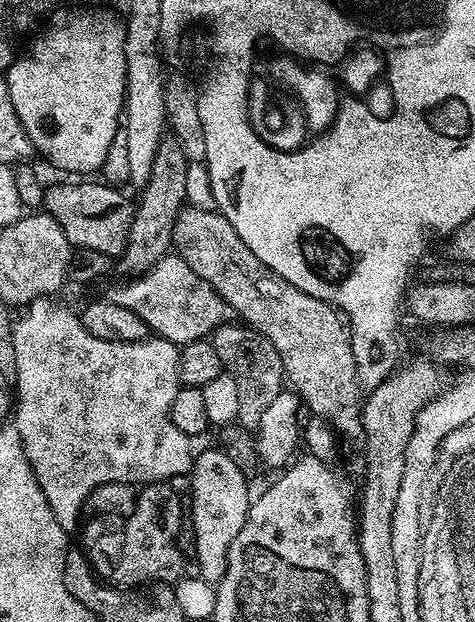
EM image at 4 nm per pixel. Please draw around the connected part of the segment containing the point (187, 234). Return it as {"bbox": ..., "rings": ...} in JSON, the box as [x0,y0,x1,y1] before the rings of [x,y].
{"bbox":[172,207,363,442],"rings":[[[185,207],[181,213],[178,214],[173,224],[173,244],[172,248],[175,250],[176,256],[182,257],[187,263],[187,267],[191,267],[191,271],[195,271],[195,275],[199,275],[199,279],[203,279],[207,283],[211,283],[211,287],[218,295],[226,301],[230,310],[234,314],[237,313],[242,322],[248,325],[250,329],[257,330],[275,347],[275,351],[279,351],[279,359],[283,363],[283,371],[285,372],[285,380],[291,386],[292,392],[296,393],[301,398],[304,408],[315,417],[323,417],[333,427],[334,433],[338,438],[349,441],[360,442],[363,434],[361,432],[361,415],[357,408],[359,405],[359,397],[357,401],[357,393],[359,394],[359,386],[357,383],[357,372],[355,371],[355,355],[353,354],[353,342],[351,340],[350,330],[347,328],[346,322],[343,320],[342,314],[330,302],[320,301],[318,297],[307,295],[303,291],[299,291],[299,287],[295,287],[291,283],[287,283],[287,279],[283,279],[279,275],[275,275],[268,267],[262,263],[259,258],[251,251],[251,247],[247,247],[247,243],[243,243],[243,239],[239,239],[239,235],[235,231],[235,227],[231,227],[231,223],[227,223],[227,219],[219,212],[209,209],[191,209]]]}

